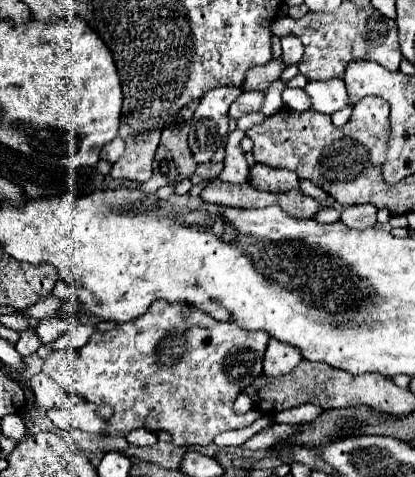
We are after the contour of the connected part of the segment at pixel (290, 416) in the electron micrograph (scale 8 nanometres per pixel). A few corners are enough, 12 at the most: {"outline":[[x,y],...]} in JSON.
{"outline":[[295,406],[273,414],[275,424],[303,424],[323,414],[319,406]]}

